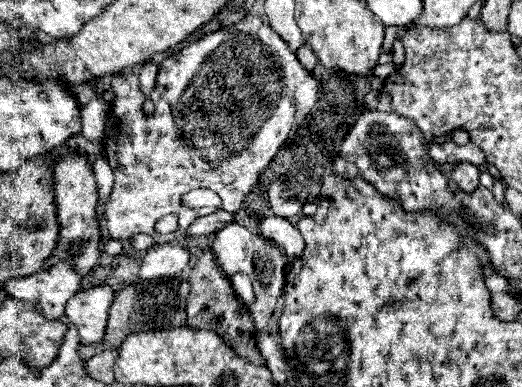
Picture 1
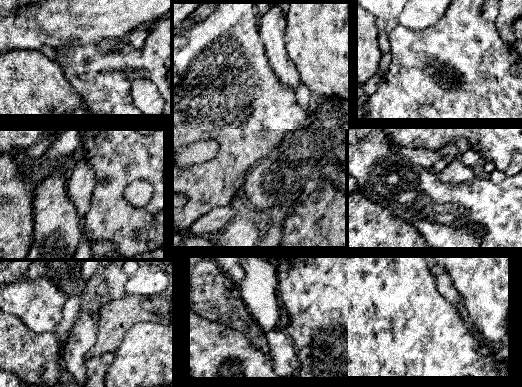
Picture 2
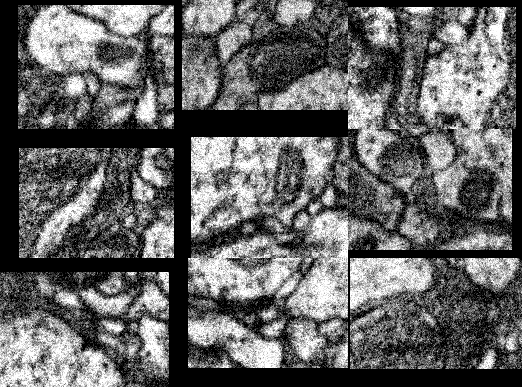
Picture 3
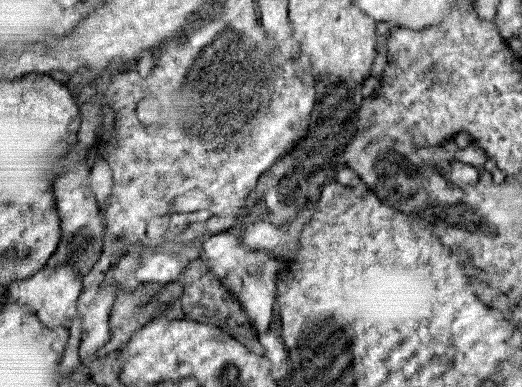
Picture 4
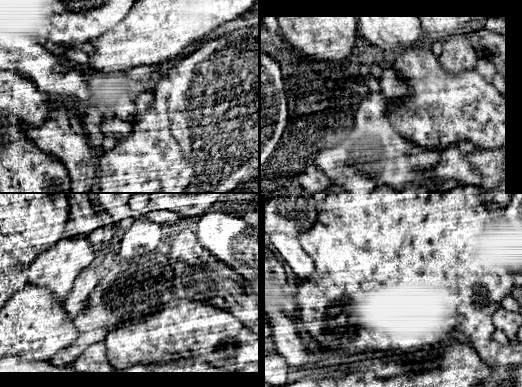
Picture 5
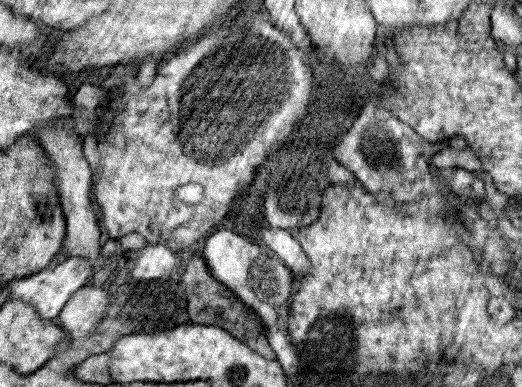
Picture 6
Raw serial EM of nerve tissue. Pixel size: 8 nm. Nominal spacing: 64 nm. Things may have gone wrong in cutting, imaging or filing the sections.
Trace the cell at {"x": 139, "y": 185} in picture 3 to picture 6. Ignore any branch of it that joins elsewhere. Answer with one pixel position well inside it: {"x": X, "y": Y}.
{"x": 337, "y": 175}

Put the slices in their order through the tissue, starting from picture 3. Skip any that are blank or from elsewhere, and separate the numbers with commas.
3, 5, 6, 1, 4, 2

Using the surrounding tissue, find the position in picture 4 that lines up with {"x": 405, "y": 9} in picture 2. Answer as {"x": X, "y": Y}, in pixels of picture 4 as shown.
{"x": 400, "y": 10}

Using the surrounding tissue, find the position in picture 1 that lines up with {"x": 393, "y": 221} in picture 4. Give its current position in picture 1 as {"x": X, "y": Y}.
{"x": 396, "y": 221}

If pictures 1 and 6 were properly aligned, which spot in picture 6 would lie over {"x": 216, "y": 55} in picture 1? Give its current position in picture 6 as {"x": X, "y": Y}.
{"x": 216, "y": 50}

